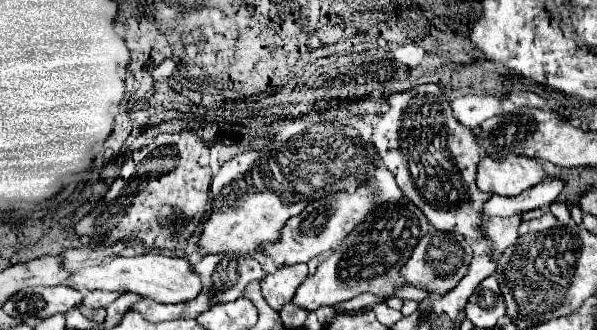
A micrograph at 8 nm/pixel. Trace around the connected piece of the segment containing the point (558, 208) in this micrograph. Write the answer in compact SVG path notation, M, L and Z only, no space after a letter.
M555 202L550 205L550 211L558 220L560 226L569 225L571 214L570 209L566 204Z

